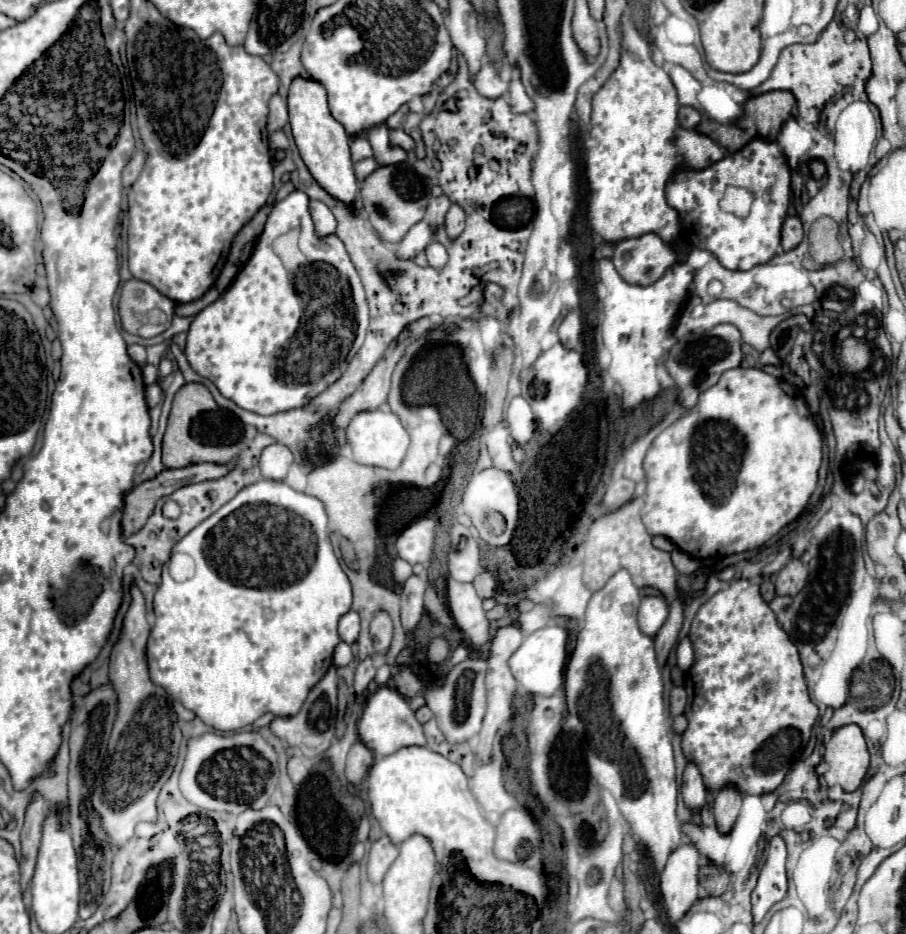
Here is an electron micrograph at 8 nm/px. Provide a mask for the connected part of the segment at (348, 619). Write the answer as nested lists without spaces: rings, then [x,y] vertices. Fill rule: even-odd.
[[[354,610],[346,612],[338,622],[338,632],[340,632],[340,638],[344,642],[348,642],[348,644],[356,642],[358,634],[360,634],[360,616],[358,616],[358,612],[354,612]]]

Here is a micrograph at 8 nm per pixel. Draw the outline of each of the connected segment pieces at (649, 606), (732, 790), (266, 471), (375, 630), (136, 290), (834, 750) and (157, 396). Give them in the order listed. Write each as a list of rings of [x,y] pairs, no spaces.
[[[644,596],[638,608],[638,626],[644,634],[654,636],[668,616],[668,606],[662,596]]]
[[[724,786],[716,792],[716,800],[714,800],[714,816],[716,816],[716,824],[720,832],[728,832],[734,822],[736,816],[740,812],[740,804],[742,804],[744,794],[736,788],[736,786]]]
[[[274,442],[262,450],[260,456],[262,476],[270,480],[284,480],[292,462],[294,462],[294,454],[290,452],[290,448]]]
[[[384,610],[376,612],[376,616],[370,624],[370,634],[372,634],[372,640],[374,640],[376,652],[382,656],[388,650],[390,640],[392,640],[392,620],[390,620],[388,612],[384,612]]]
[[[128,280],[122,286],[118,304],[122,328],[130,334],[152,338],[162,334],[174,316],[174,302],[142,280]]]
[[[856,724],[834,730],[830,742],[826,744],[824,762],[828,764],[824,774],[828,786],[840,786],[844,792],[854,792],[862,784],[870,764],[862,730]]]
[[[158,384],[146,386],[146,404],[148,408],[154,408],[162,400],[162,388]]]

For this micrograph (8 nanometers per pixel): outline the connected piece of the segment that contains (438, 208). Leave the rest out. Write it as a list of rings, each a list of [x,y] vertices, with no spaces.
[[[446,194],[430,198],[428,210],[426,210],[426,222],[432,226],[432,230],[444,222],[444,216],[446,216],[448,208],[450,208],[450,198]]]

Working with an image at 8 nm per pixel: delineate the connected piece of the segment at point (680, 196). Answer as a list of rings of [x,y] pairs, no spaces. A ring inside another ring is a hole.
[[[756,138],[708,168],[678,168],[666,186],[666,198],[680,216],[682,234],[694,248],[712,252],[728,270],[750,270],[780,252],[780,228],[790,204],[790,168],[776,140]],[[730,184],[754,190],[756,198],[748,216],[728,216],[720,210],[718,200]]]

